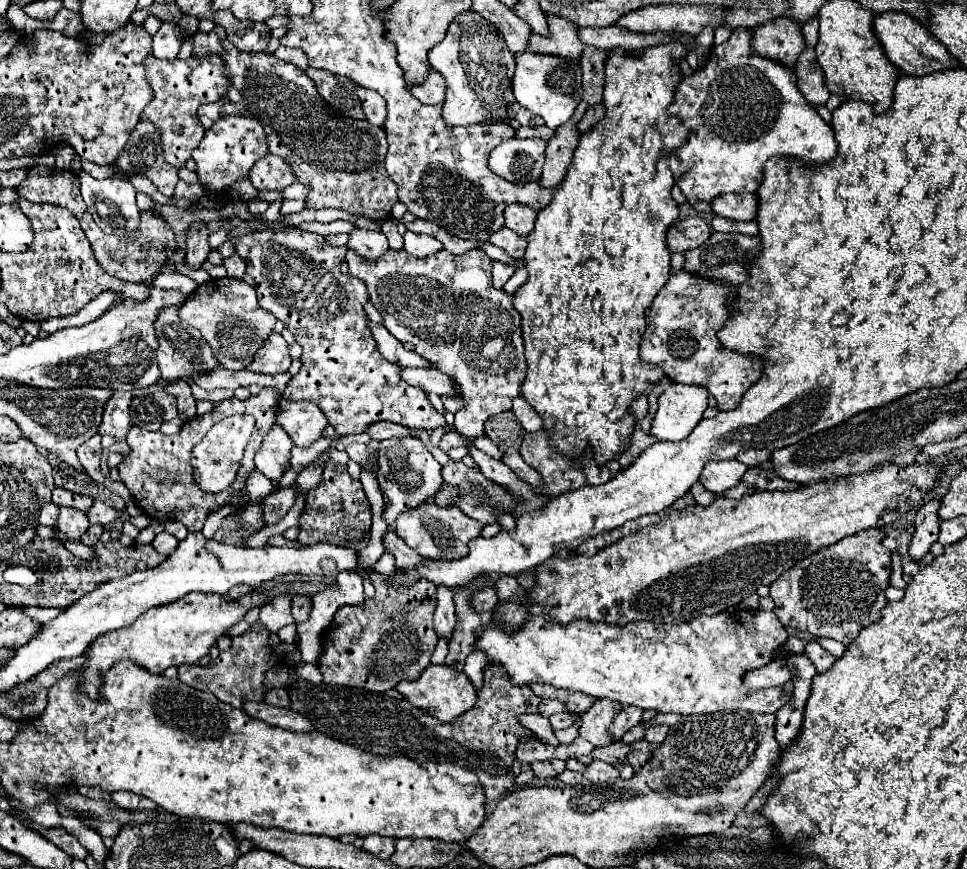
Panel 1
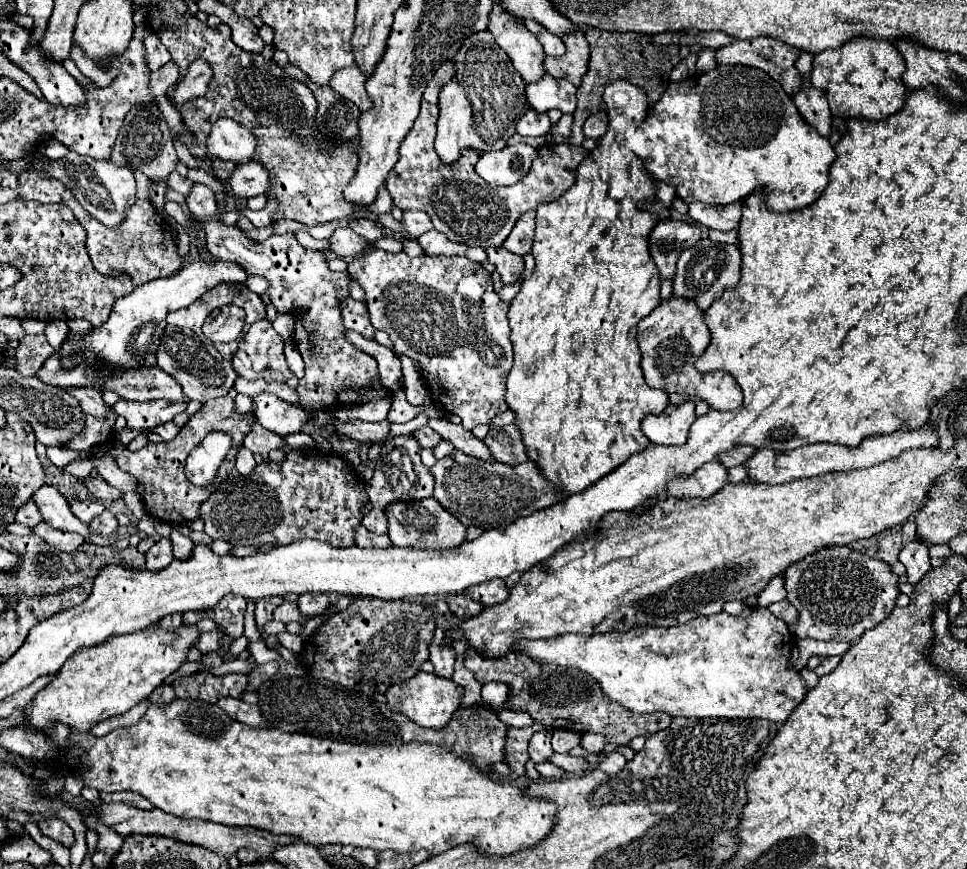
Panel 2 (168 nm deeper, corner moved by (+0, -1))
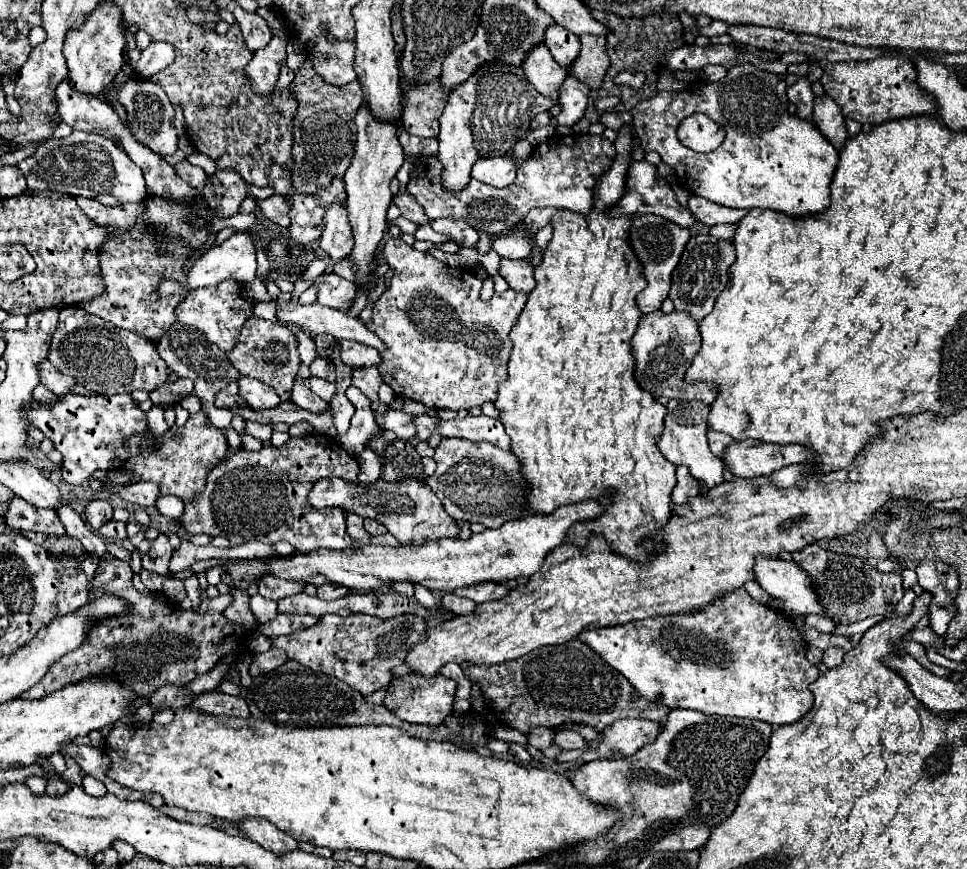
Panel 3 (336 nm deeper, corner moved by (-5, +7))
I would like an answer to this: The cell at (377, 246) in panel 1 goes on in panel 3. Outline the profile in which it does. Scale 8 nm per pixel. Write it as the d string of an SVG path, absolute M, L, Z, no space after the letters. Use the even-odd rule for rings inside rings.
M333 204L325 214L325 230L319 240L319 246L331 256L333 262L347 258L351 254L353 238L351 238L351 224L345 214L345 206Z

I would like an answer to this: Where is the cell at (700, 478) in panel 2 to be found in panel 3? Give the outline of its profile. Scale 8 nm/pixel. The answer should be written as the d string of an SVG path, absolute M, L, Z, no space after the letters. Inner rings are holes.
M679 466L677 468L677 484L673 488L671 502L673 504L683 504L695 494L699 494L699 482L695 482L695 478L691 478L691 474L687 474L685 466Z

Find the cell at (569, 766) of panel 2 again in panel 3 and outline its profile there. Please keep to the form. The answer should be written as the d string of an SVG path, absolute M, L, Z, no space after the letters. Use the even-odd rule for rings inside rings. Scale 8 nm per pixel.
M541 726L541 728L531 730L527 738L529 738L529 744L531 744L531 746L535 746L535 748L539 748L539 750L545 750L547 746L553 744L553 736L555 736L553 730Z

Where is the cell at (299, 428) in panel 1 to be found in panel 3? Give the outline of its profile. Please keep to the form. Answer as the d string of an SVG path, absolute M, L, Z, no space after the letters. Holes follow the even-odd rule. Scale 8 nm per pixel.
M241 378L239 380L239 396L253 408L253 410L269 410L281 404L279 394L271 390L265 382L253 380L253 378Z

